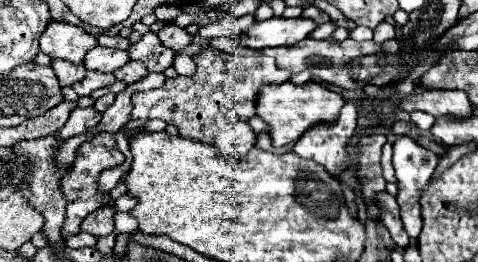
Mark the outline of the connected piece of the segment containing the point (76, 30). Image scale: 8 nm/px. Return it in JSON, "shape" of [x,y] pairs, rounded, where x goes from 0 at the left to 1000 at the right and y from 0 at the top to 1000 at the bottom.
{"shape":[[[103,84],[103,107],[86,130],[86,198],[107,221],[132,221],[153,244],[174,244],[178,206],[203,176],[203,145],[182,130],[169,99],[136,84]]]}

